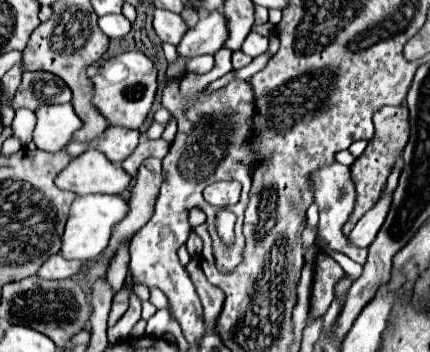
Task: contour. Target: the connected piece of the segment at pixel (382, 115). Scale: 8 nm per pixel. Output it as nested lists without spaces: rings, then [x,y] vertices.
[[[405,104],[399,108],[395,108],[395,106],[381,108],[373,116],[373,124],[375,124],[375,136],[369,140],[369,146],[365,148],[365,152],[351,166],[351,178],[353,178],[355,190],[357,190],[357,200],[355,200],[355,208],[349,216],[349,220],[343,226],[343,232],[351,232],[353,226],[357,224],[357,220],[377,204],[377,200],[385,188],[387,176],[391,174],[397,156],[401,154],[401,150],[405,148],[410,137],[409,111]]]

